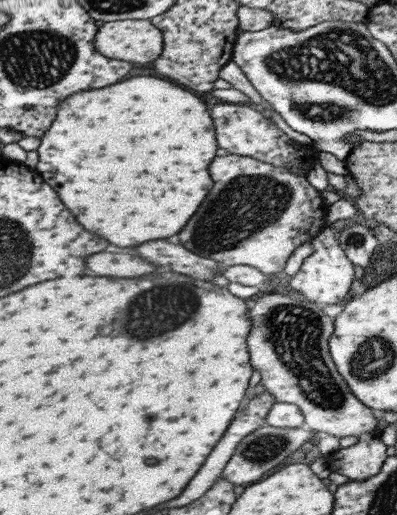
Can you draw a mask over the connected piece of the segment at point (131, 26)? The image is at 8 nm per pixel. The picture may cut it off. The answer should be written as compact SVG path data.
M149 20L103 22L93 45L107 59L149 63L162 52L162 35Z

